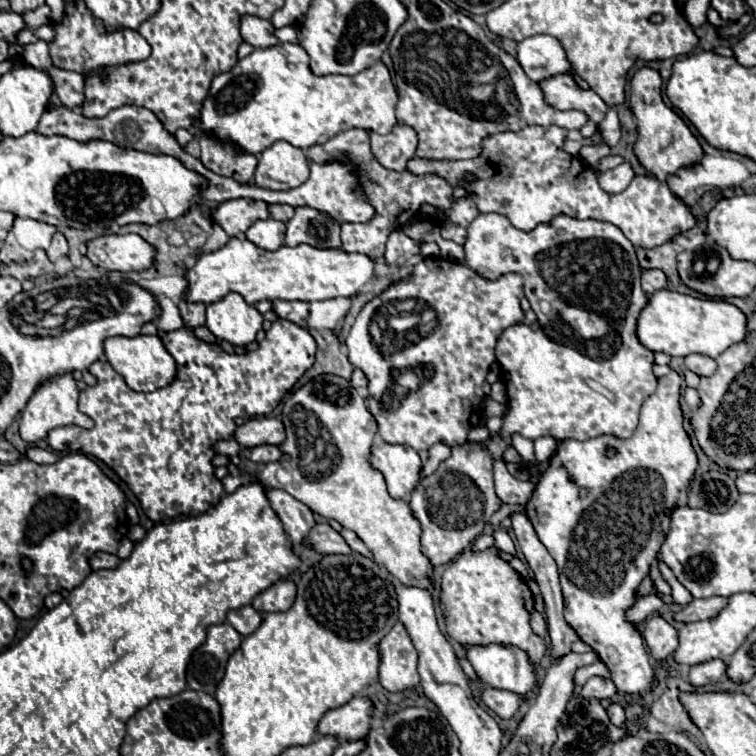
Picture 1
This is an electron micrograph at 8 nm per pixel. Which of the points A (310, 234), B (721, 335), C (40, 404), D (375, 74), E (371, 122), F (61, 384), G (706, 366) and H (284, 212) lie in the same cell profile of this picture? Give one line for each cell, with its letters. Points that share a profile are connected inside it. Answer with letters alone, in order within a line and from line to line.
A
B
C F
D E
G
H

